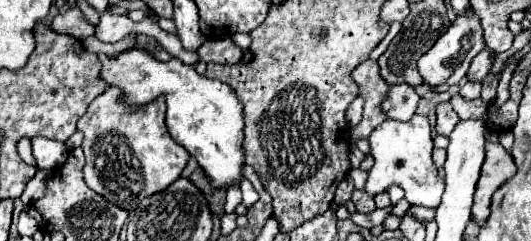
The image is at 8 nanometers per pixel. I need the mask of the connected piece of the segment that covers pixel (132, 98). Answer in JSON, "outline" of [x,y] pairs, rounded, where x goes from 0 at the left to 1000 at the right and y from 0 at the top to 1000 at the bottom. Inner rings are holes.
{"outline":[[[256,203],[222,237],[188,228],[188,253],[192,328],[230,369],[230,411],[241,444],[260,452],[271,427],[279,436],[282,411],[313,394],[313,519],[322,568],[373,668],[403,784],[429,784],[456,759],[456,693],[463,685],[456,627],[460,444],[433,353],[373,311],[362,270],[347,270],[339,245],[305,261],[282,220]]]}

